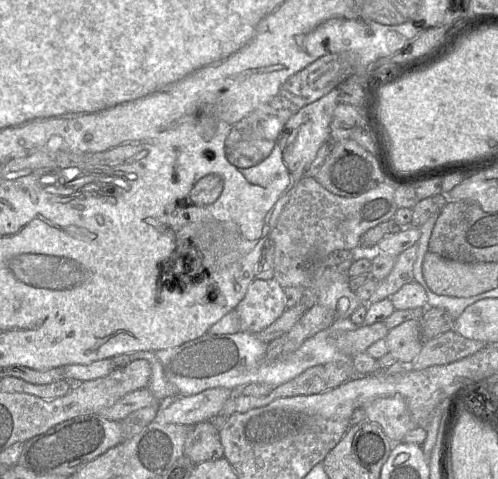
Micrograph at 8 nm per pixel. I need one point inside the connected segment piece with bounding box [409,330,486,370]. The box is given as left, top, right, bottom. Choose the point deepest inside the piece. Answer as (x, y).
(448, 347)

